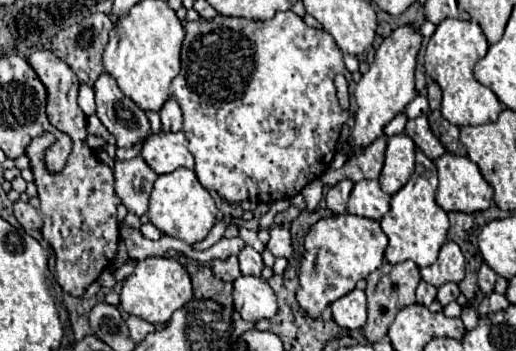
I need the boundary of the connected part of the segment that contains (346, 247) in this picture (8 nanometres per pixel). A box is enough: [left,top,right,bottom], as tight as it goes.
[297,213,387,317]

